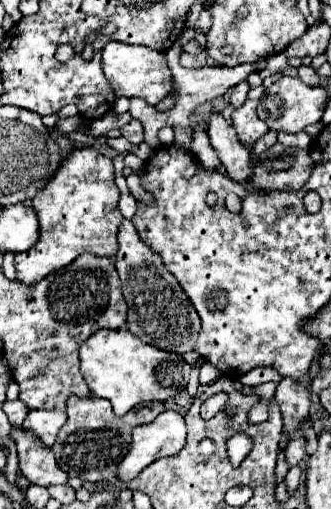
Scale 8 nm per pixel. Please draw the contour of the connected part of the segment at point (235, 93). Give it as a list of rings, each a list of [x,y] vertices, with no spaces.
[[[242,81],[242,83],[234,85],[234,87],[230,89],[230,103],[232,103],[234,107],[240,107],[240,105],[246,101],[246,95],[248,95],[248,91],[250,91],[250,87],[248,87],[248,81]]]

